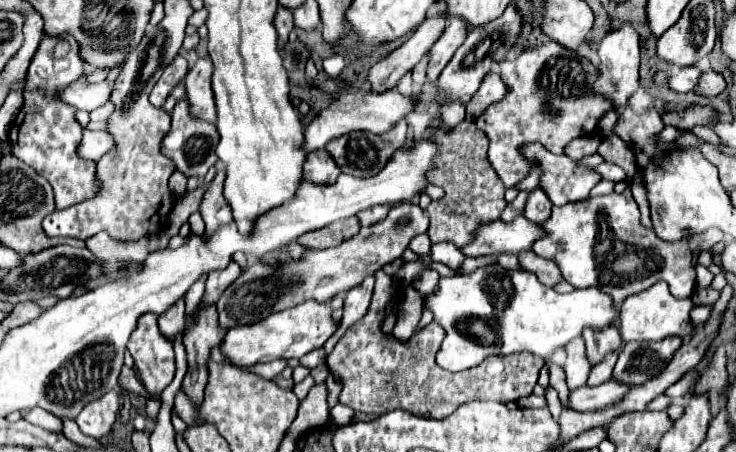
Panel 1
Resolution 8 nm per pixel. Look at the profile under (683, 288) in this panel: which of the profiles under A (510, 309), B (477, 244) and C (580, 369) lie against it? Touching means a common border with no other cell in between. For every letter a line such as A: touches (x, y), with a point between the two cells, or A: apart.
A: touches (602, 292)
B: touches (539, 238)
C: apart

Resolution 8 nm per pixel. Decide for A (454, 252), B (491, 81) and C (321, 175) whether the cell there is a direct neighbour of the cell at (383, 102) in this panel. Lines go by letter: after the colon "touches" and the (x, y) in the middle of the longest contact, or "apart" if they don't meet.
A: apart
B: apart
C: touches (316, 149)

